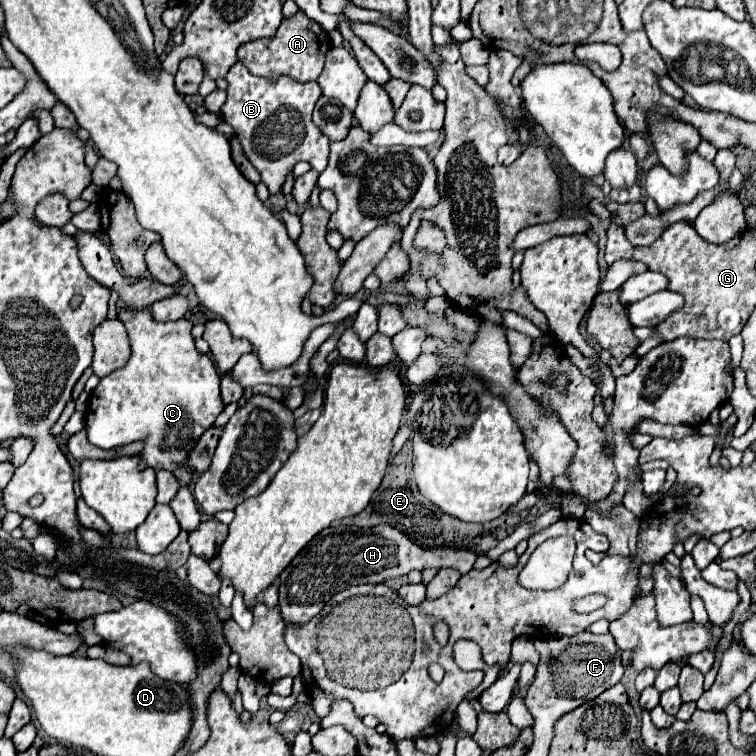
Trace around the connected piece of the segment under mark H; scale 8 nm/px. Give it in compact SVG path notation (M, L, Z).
M380 524L374 528L358 526L328 526L314 540L300 550L300 554L290 562L290 566L278 578L280 592L280 612L286 626L304 626L314 616L318 616L324 604L338 592L358 586L358 584L380 584L392 578L406 576L412 570L426 568L454 568L460 574L468 574L476 554L470 550L456 548L434 548L426 550L414 544L404 532L390 524Z

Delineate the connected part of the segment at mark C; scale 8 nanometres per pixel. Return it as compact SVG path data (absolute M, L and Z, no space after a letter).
M124 308L118 318L128 330L132 358L124 368L104 376L94 388L86 412L88 440L104 450L144 440L146 446L142 450L140 468L164 468L182 478L182 488L170 502L170 508L182 530L196 532L202 520L194 496L188 490L192 472L186 466L186 456L198 436L214 424L224 408L220 398L220 376L214 362L196 350L190 334L190 320L156 322L150 318L148 310L130 312Z

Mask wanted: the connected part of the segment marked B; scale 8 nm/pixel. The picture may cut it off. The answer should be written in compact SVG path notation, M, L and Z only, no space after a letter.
M236 62L228 70L226 80L228 98L220 114L224 122L234 128L246 158L260 172L270 194L278 194L282 190L288 174L302 160L306 160L316 172L326 168L330 140L312 122L314 104L322 94L314 80L298 82L290 76L280 76L276 80L258 78L252 76L242 62Z

